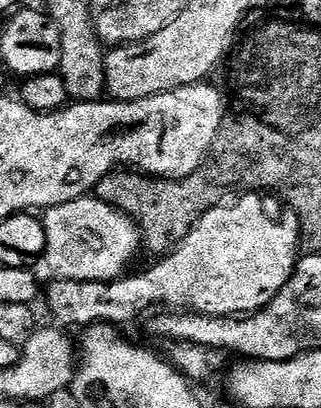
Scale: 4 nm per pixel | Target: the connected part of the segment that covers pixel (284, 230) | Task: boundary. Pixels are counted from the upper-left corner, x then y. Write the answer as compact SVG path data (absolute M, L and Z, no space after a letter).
M249 191L238 197L241 198L234 205L214 204L213 209L207 211L207 215L203 215L203 219L195 223L195 227L191 227L188 235L173 250L154 260L157 262L142 273L130 272L124 277L118 277L116 281L50 280L46 289L44 286L43 301L45 297L54 319L57 320L54 322L61 327L88 327L100 323L124 327L128 321L141 316L144 318L158 307L169 311L202 313L208 317L243 317L267 307L267 303L271 303L271 299L275 299L275 295L279 295L279 291L291 279L293 268L298 263L301 228L292 211L286 212L282 221L276 221L265 210L260 192Z

